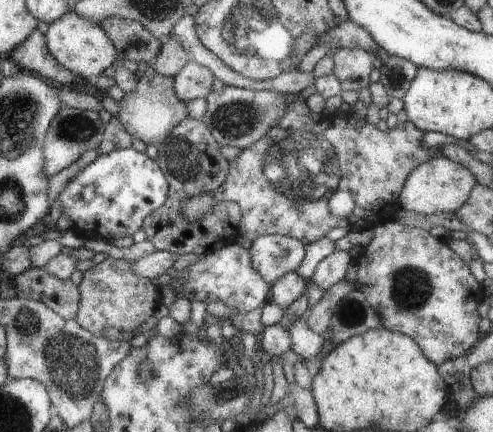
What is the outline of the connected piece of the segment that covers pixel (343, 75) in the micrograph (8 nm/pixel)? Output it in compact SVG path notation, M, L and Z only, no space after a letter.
M339 48L332 56L334 61L333 73L339 78L344 91L360 92L371 83L370 71L378 61L370 52L361 48Z

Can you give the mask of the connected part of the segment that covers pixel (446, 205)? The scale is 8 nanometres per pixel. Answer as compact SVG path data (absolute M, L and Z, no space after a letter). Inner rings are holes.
M438 156L419 164L408 175L400 193L400 209L410 211L413 219L438 212L455 212L467 200L472 187L477 183L469 168L448 157Z

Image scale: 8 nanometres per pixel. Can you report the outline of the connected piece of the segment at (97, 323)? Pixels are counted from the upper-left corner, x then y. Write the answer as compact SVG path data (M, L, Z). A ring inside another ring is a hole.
M106 258L84 273L79 284L81 305L75 319L84 330L97 337L112 340L131 340L140 325L147 321L160 306L160 288L152 279L137 275L129 260Z

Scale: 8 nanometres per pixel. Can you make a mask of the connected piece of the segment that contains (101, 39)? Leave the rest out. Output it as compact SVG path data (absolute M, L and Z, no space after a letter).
M66 11L57 18L45 34L47 47L52 56L71 73L82 77L84 82L93 82L106 68L118 60L118 51L113 40L100 23L81 17L76 11Z

